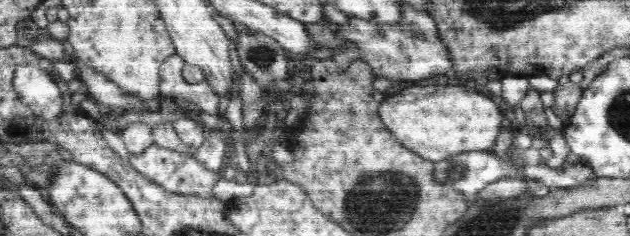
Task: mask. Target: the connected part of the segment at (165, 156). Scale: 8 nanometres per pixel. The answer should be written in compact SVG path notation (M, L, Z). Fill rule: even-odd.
M153 144L141 154L129 154L129 162L133 169L143 174L148 180L159 184L165 191L183 196L214 198L214 186L223 177L219 172L208 170L200 162L187 153L177 153Z

